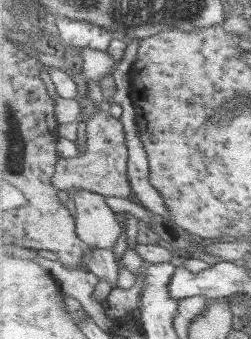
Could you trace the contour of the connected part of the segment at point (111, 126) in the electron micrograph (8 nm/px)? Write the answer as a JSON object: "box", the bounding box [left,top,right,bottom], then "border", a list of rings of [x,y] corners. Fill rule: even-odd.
{"box":[52,111,133,199],"border":[[[108,111],[93,112],[87,123],[86,152],[79,154],[71,163],[66,158],[59,158],[56,164],[56,174],[52,176],[52,185],[56,190],[69,191],[71,188],[87,189],[103,196],[113,196],[129,199],[133,194],[129,176],[127,176],[127,136],[121,120],[113,118]]]}

